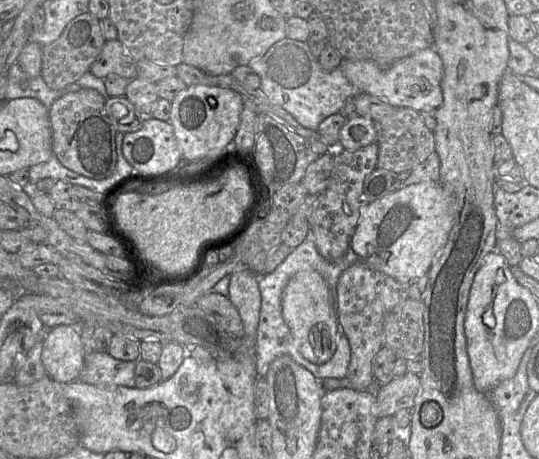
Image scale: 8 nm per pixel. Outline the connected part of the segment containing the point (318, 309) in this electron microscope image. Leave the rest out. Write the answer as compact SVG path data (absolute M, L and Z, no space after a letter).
M315 270L300 271L287 283L282 294L282 315L300 353L314 364L330 360L337 348L339 323L330 289Z

